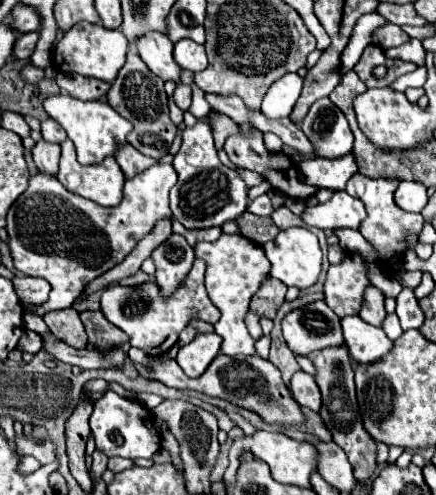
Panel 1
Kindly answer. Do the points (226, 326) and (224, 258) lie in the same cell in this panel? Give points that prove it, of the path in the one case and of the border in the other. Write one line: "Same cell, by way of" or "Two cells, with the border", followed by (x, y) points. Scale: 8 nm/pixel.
Same cell, by way of (227, 292)

